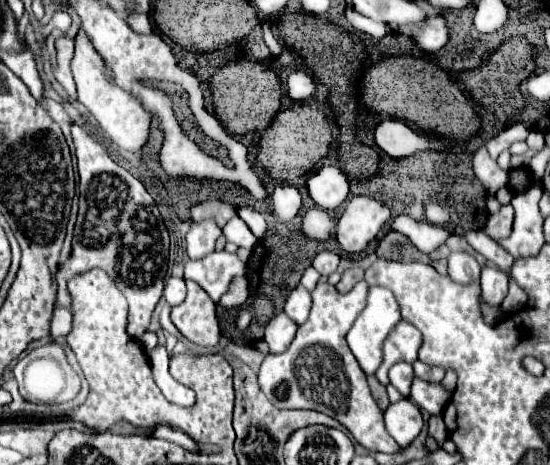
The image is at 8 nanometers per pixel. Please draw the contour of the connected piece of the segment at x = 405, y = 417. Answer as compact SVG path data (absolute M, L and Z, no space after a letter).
M403 398L395 404L389 404L385 410L385 428L389 436L403 448L409 446L421 432L423 416L415 416L415 404Z

